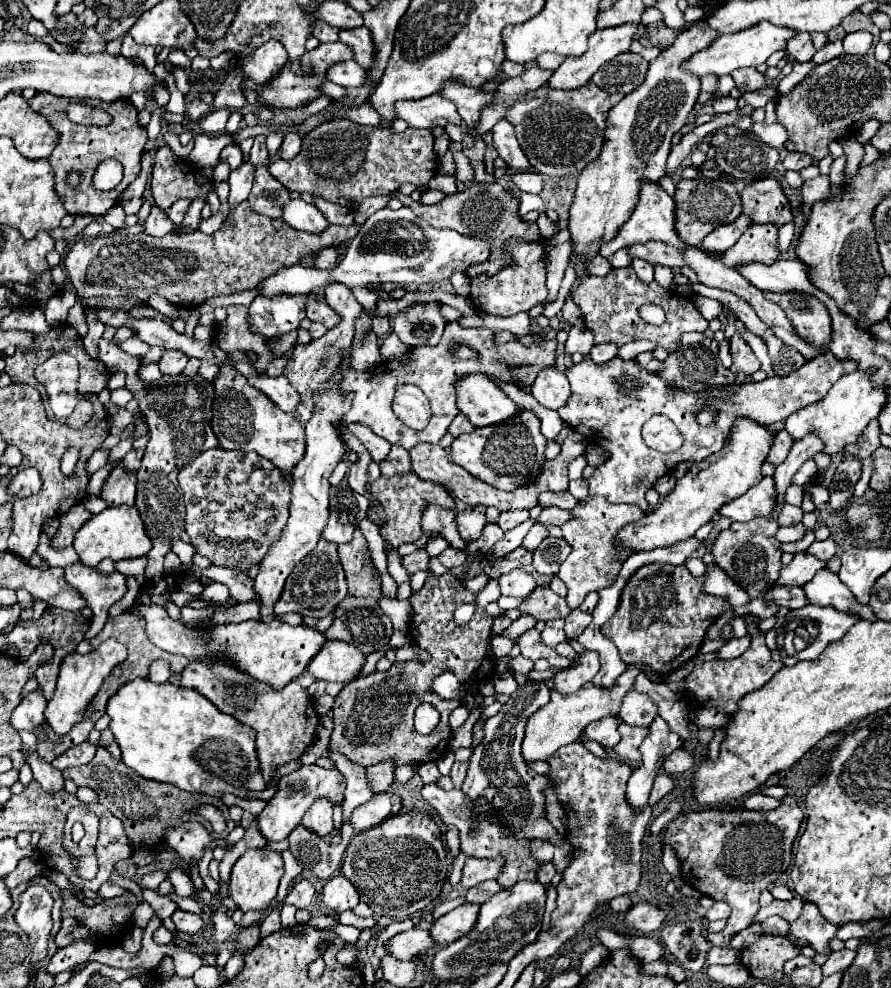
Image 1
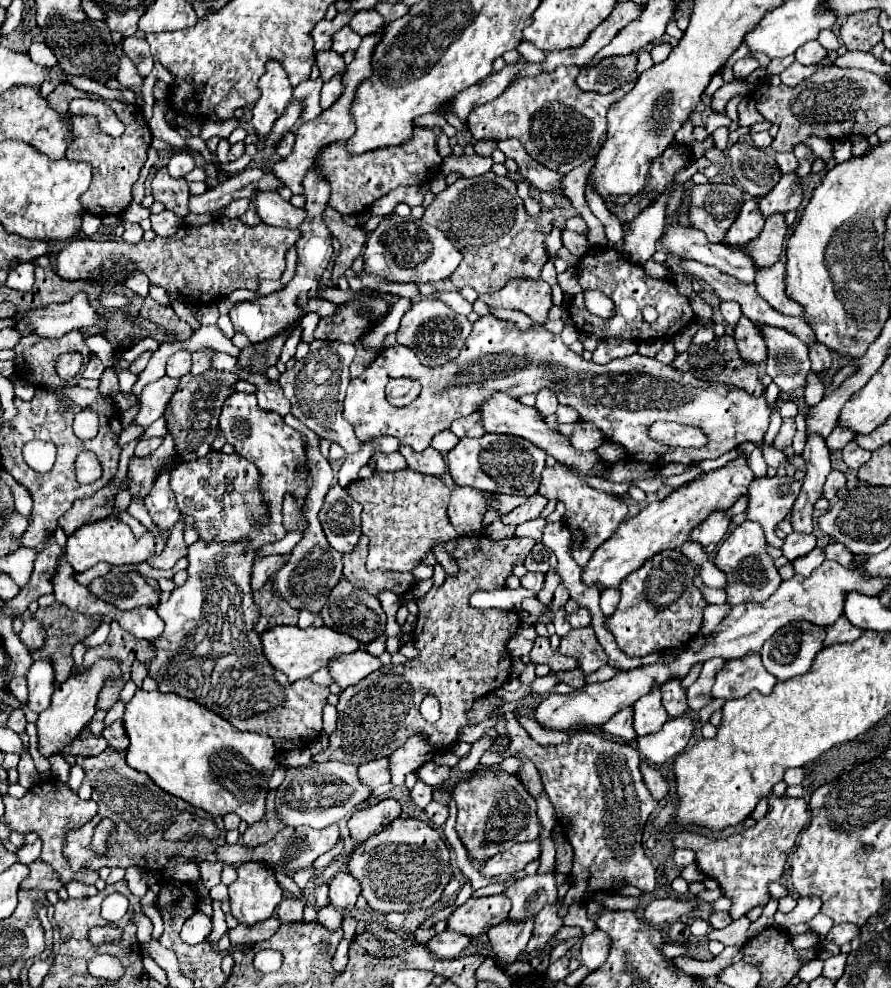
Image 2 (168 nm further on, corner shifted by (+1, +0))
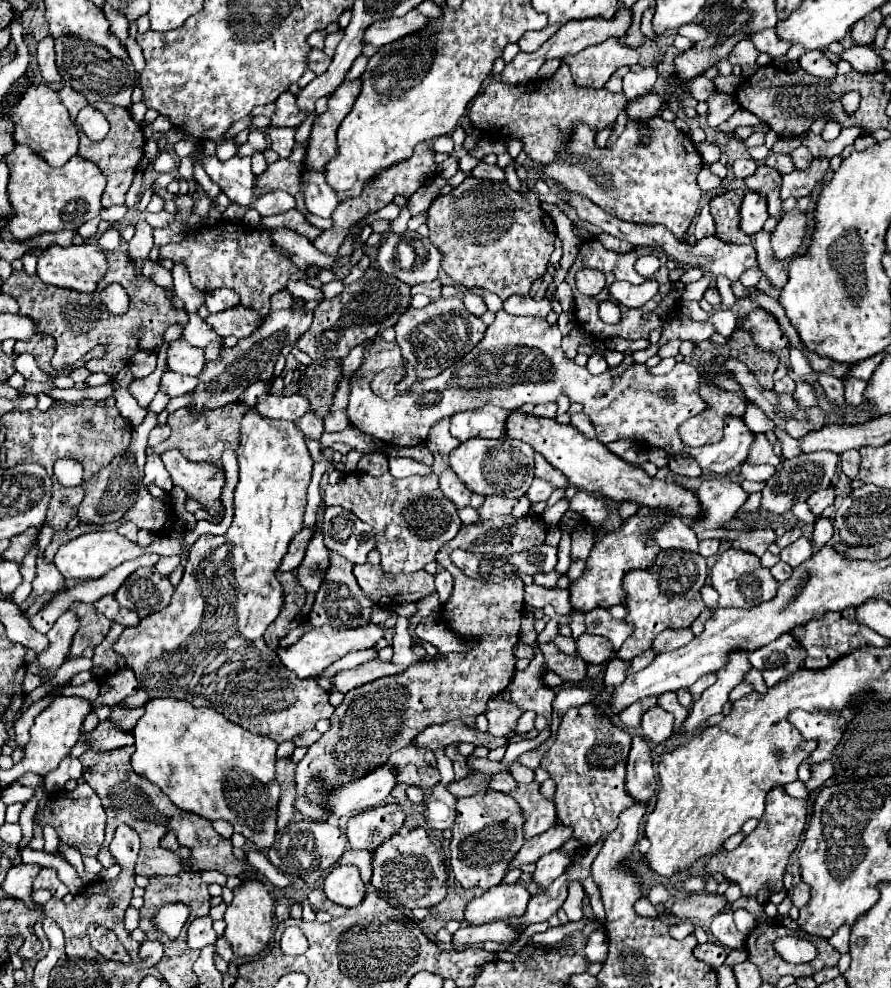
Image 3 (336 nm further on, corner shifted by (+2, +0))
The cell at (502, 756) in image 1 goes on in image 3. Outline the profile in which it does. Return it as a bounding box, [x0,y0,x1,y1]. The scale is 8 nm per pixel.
[451,789,525,889]

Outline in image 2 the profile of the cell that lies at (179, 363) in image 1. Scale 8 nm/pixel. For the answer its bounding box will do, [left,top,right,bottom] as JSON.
[166,351,192,379]

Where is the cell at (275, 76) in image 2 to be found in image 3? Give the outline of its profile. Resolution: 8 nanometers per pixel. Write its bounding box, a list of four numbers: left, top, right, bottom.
[271,91,307,127]

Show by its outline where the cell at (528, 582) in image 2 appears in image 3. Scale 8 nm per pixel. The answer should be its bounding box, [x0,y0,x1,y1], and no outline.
[533,571,559,589]

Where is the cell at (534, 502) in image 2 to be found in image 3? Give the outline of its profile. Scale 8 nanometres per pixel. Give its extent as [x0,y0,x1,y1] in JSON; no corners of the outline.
[527,479,553,503]

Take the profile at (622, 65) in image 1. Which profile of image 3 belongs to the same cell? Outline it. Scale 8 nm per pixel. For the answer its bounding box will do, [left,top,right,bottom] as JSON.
[565,37,639,89]

